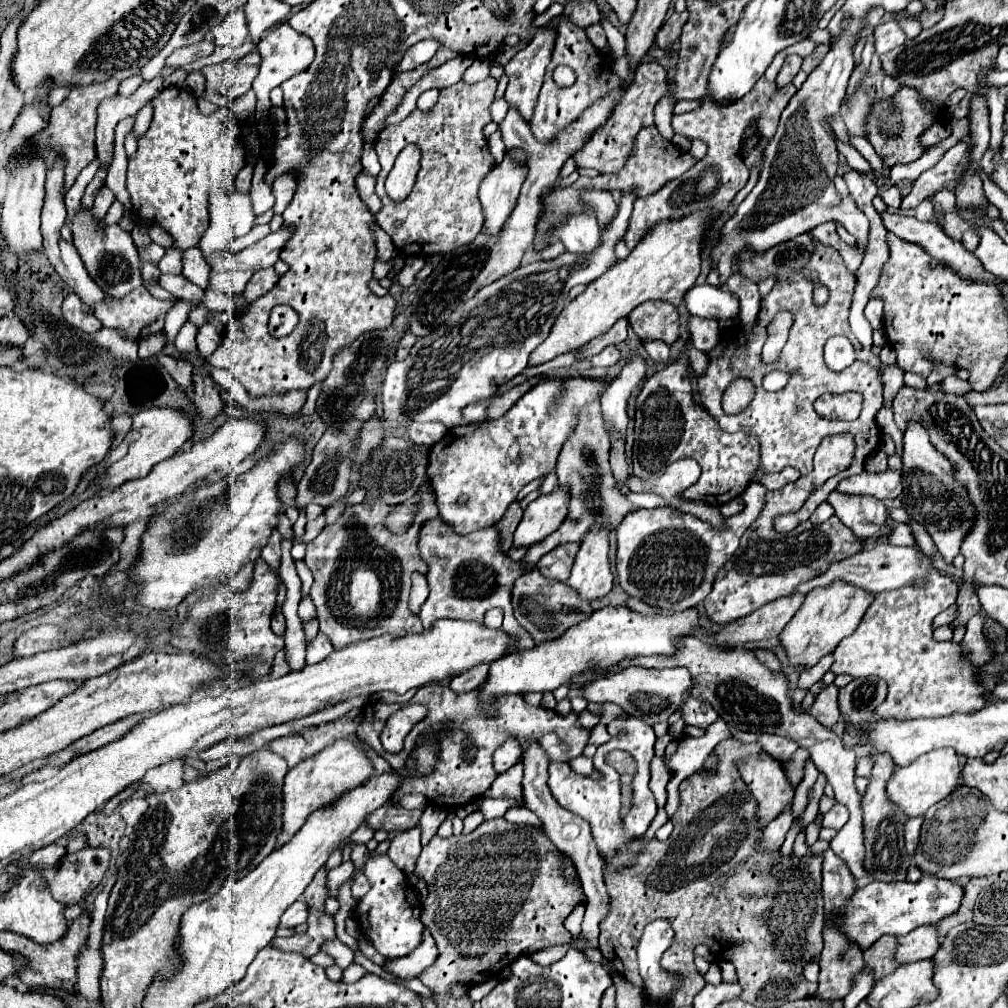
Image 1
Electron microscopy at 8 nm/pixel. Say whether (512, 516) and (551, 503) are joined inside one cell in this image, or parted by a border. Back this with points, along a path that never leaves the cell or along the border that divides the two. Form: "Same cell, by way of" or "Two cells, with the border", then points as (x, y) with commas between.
Two cells, with the border (524, 511), (521, 522), (519, 523), (519, 526), (517, 527), (517, 530), (514, 534), (514, 544), (518, 548), (528, 548)

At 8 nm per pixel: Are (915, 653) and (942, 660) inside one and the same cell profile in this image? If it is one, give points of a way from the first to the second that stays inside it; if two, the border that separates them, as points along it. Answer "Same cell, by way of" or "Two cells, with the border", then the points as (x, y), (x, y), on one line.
Same cell, by way of (927, 666)

